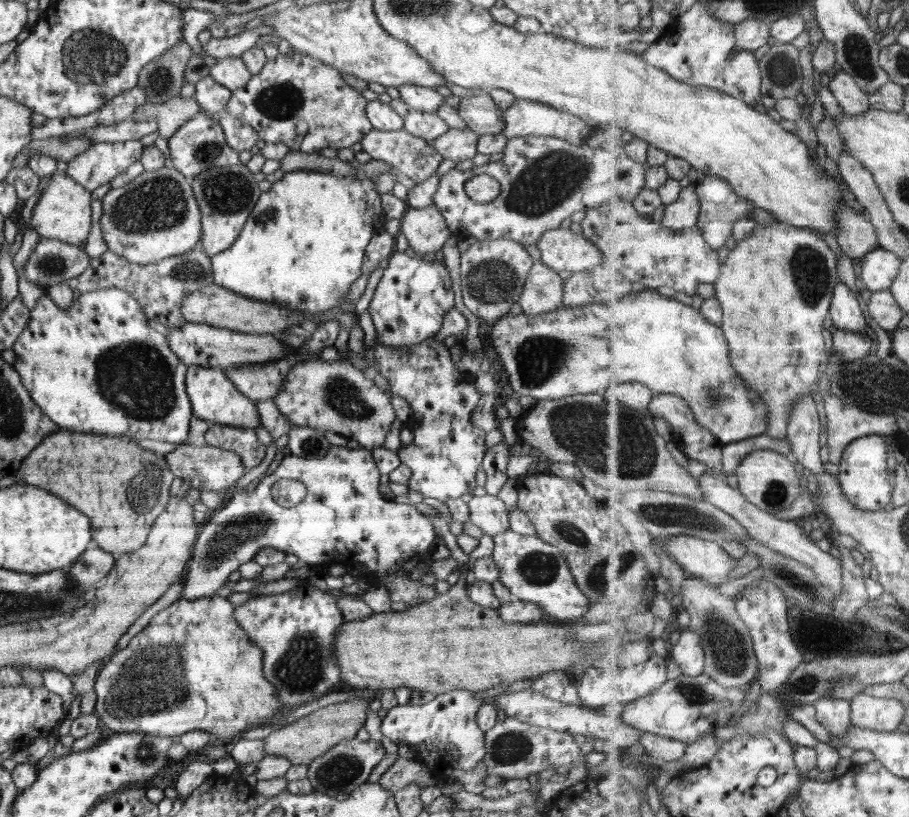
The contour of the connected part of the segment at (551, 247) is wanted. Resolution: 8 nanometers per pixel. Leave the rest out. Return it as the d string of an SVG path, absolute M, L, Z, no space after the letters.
M556 228L548 232L538 239L536 244L540 250L540 260L546 266L555 270L557 273L562 270L569 270L570 272L586 271L589 268L601 266L602 252L596 244L592 244L590 240L580 234L574 234L571 230L566 228Z

